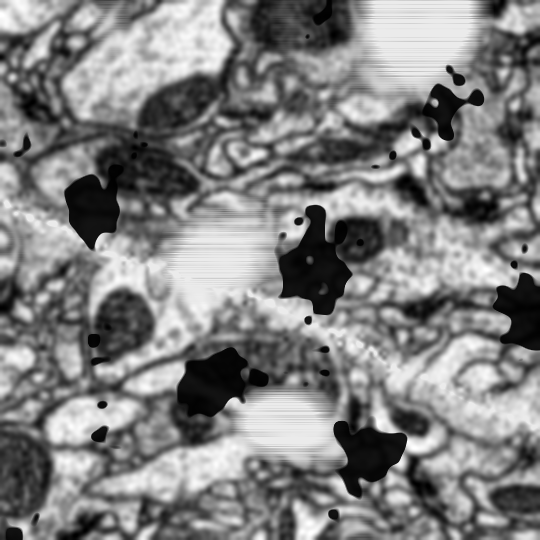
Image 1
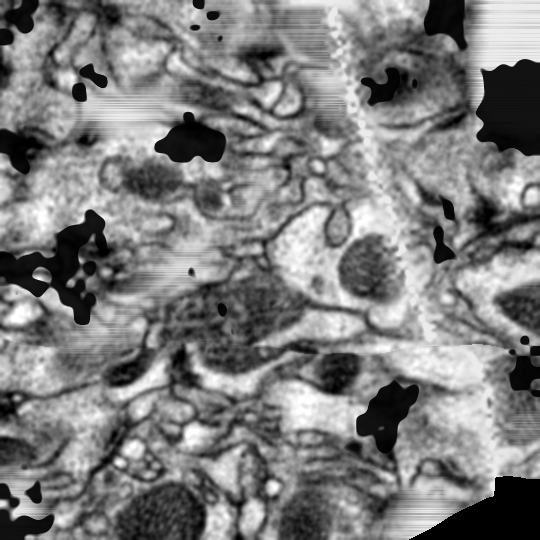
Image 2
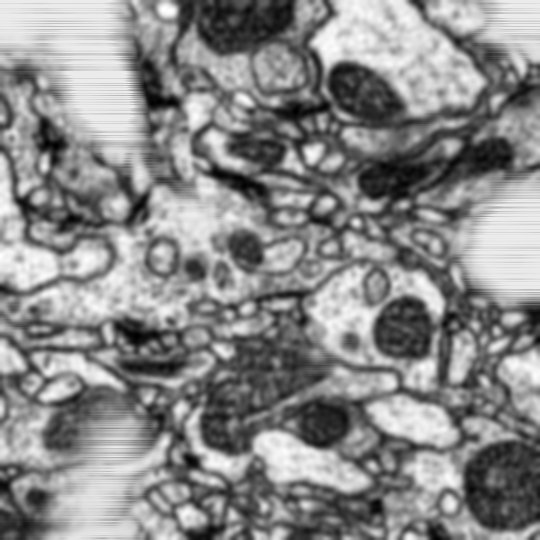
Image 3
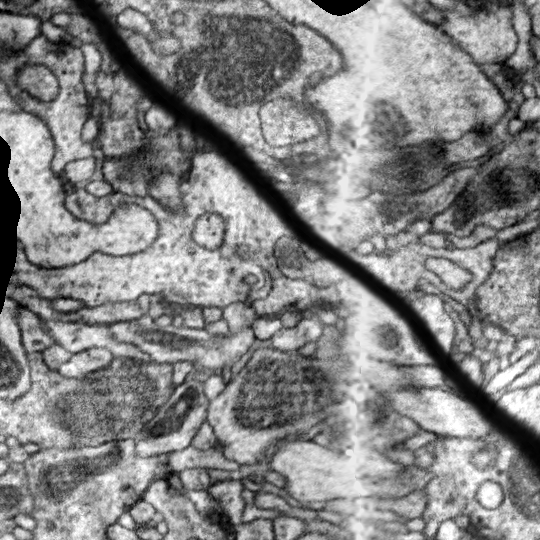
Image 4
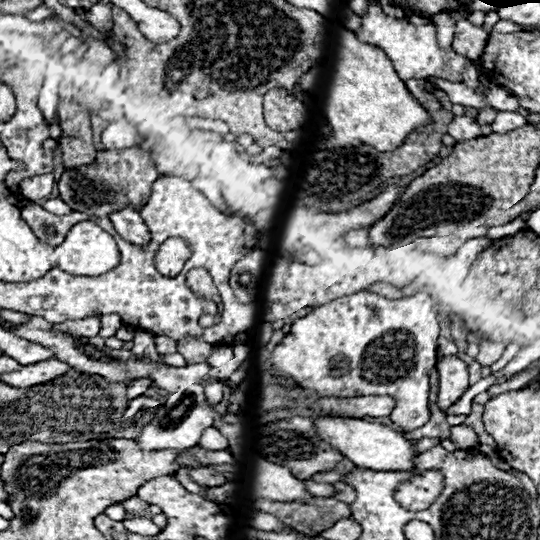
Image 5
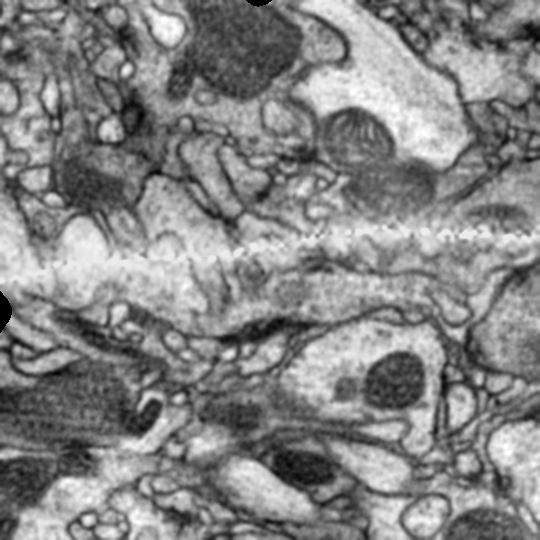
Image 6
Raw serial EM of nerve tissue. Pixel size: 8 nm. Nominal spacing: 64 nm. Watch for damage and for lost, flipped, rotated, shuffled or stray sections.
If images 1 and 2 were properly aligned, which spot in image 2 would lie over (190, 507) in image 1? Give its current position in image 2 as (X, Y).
(344, 455)

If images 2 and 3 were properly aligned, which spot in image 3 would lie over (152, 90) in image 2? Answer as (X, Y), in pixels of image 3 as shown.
(197, 140)

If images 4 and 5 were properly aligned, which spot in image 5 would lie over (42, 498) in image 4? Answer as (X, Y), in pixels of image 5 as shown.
(22, 488)

